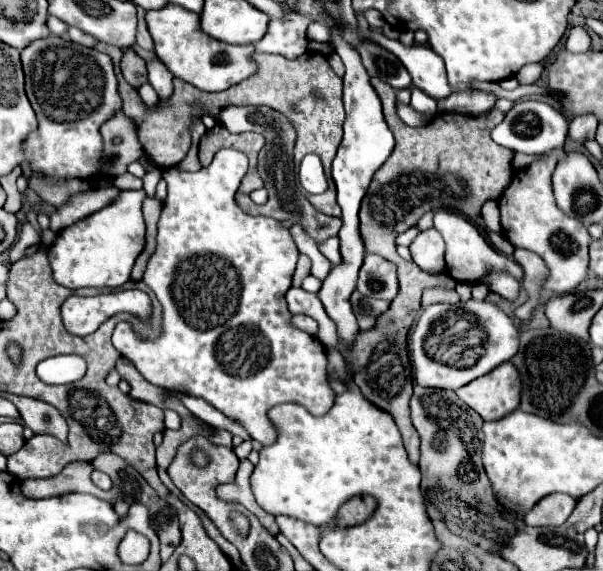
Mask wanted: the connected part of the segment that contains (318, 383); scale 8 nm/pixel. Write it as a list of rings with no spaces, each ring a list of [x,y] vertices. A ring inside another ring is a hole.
[[[235,149],[217,151],[215,157],[213,157],[213,163],[209,167],[203,167],[203,169],[195,171],[195,173],[185,173],[185,171],[179,171],[179,169],[165,169],[163,171],[163,179],[167,181],[167,199],[163,203],[163,211],[161,211],[159,225],[157,225],[159,227],[159,231],[157,231],[157,249],[151,255],[151,259],[147,263],[147,269],[145,269],[145,275],[143,275],[141,281],[157,295],[159,303],[163,305],[163,309],[165,309],[165,327],[161,329],[163,333],[161,333],[161,337],[157,341],[143,341],[143,339],[139,339],[133,333],[133,329],[131,329],[131,325],[128,322],[120,322],[116,325],[115,331],[113,331],[113,345],[121,353],[121,357],[129,359],[149,383],[153,383],[157,387],[163,387],[163,389],[169,389],[169,391],[179,391],[179,393],[203,397],[217,411],[223,411],[223,415],[227,415],[229,419],[239,421],[239,425],[247,429],[251,439],[259,441],[261,445],[271,445],[275,441],[275,429],[273,429],[273,425],[267,419],[267,411],[273,405],[289,403],[289,401],[291,403],[299,403],[311,415],[319,417],[319,415],[325,415],[333,407],[335,393],[327,385],[325,347],[319,343],[317,337],[307,335],[305,331],[299,331],[299,329],[289,325],[291,313],[289,313],[287,303],[285,303],[283,297],[285,297],[285,291],[291,287],[291,277],[293,277],[293,271],[295,271],[297,255],[299,255],[289,229],[285,229],[279,221],[275,221],[271,217],[251,217],[251,215],[243,213],[235,205],[233,195],[239,189],[239,183],[241,183],[245,173],[247,173],[247,157],[241,151],[235,151]],[[231,331],[237,331],[237,341],[223,341],[225,333],[231,333]]]

